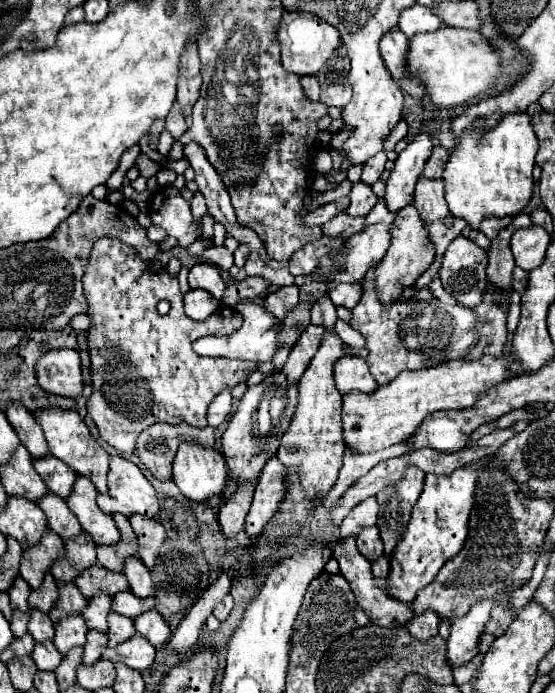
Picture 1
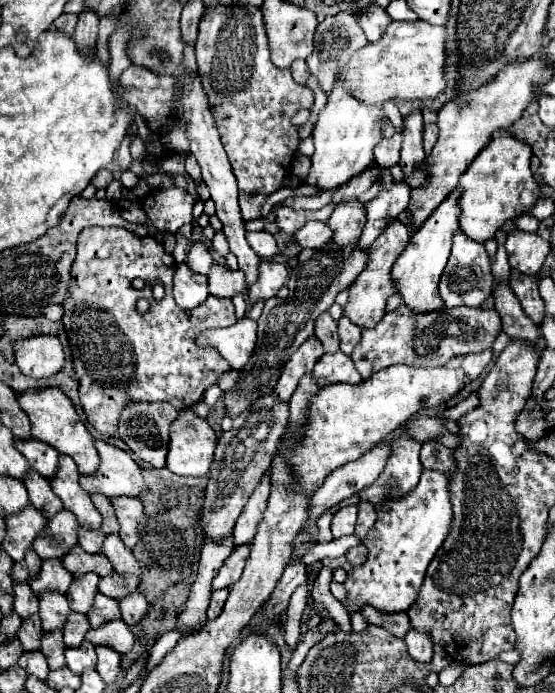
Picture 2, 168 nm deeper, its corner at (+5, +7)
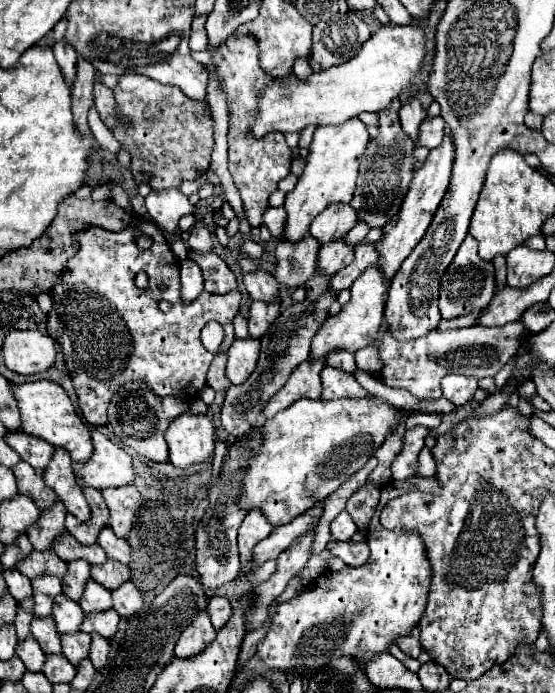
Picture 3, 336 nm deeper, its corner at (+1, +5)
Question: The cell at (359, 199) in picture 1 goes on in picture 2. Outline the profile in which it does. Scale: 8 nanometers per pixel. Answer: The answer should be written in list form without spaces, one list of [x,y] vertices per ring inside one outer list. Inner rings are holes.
[[[350,201],[350,203],[338,205],[326,223],[334,231],[332,243],[344,247],[360,239],[362,227],[366,223],[366,213],[358,201]]]

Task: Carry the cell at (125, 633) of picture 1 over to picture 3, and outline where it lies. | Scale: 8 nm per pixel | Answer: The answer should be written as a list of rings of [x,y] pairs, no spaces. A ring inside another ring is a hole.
[[[90,579],[90,583],[86,583],[86,591],[82,595],[80,607],[82,607],[82,611],[86,615],[108,611],[108,609],[112,609],[112,595],[100,583],[96,583],[96,581]]]

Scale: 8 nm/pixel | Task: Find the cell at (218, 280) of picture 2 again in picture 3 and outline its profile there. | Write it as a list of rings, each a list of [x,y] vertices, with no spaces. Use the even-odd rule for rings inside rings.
[[[192,251],[188,253],[188,257],[196,259],[196,263],[200,265],[202,273],[204,273],[204,287],[208,293],[228,293],[236,289],[236,275],[228,269],[228,265],[224,263],[222,257],[218,257],[216,253],[210,255],[194,255]]]

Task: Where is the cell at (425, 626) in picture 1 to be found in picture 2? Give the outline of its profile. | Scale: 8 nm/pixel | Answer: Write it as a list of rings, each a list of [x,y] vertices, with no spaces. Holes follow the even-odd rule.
[[[410,629],[404,641],[406,641],[408,653],[414,661],[420,661],[420,663],[432,661],[432,639],[428,633],[420,633],[416,629]]]

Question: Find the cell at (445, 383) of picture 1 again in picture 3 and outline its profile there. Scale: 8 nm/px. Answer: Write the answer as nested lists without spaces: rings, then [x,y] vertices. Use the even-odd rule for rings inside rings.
[[[380,397],[296,401],[262,425],[264,445],[248,467],[240,505],[244,509],[258,507],[266,511],[274,527],[290,523],[362,469],[406,415],[406,411]]]

